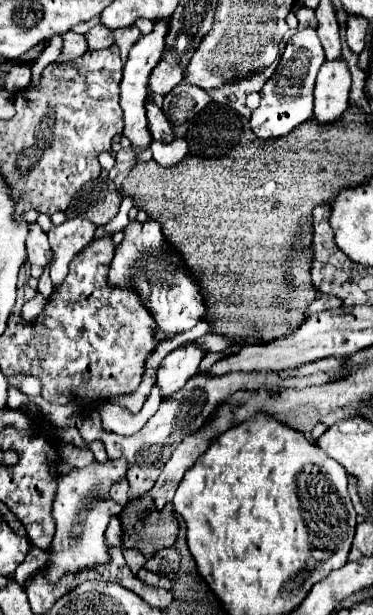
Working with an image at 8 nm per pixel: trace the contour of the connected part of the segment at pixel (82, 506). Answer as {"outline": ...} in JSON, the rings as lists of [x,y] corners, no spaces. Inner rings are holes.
{"outline":[[[110,460],[108,464],[92,462],[86,468],[72,470],[58,480],[56,500],[52,508],[52,516],[56,520],[56,536],[52,542],[54,554],[46,562],[50,582],[58,582],[58,578],[66,572],[78,572],[86,566],[96,566],[108,562],[108,548],[104,544],[104,530],[110,522],[110,516],[120,514],[122,506],[114,504],[106,494],[114,480],[126,476],[124,460]]]}

